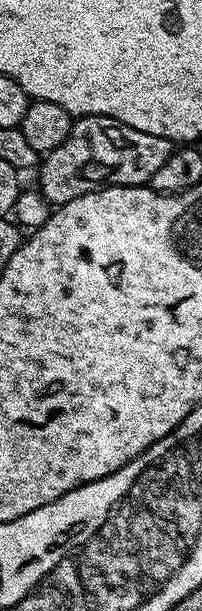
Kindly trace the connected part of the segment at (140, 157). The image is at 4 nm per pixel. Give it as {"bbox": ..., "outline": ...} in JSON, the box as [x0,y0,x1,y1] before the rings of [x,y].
{"bbox":[37,115,176,205],"outline":[[[83,115],[75,118],[62,144],[47,152],[37,168],[37,190],[50,205],[61,205],[100,187],[141,187],[176,150],[172,140],[140,133],[112,117]]]}

